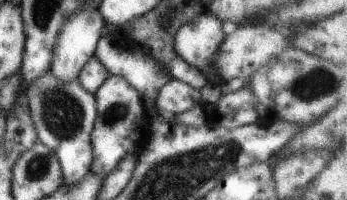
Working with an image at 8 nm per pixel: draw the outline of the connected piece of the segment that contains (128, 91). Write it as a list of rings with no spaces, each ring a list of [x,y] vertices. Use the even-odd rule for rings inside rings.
[[[109,75],[109,78],[96,90],[96,107],[98,115],[92,132],[93,160],[90,166],[91,173],[102,176],[104,179],[119,161],[129,152],[139,156],[149,137],[151,118],[146,113],[140,95],[131,83],[121,75]]]

